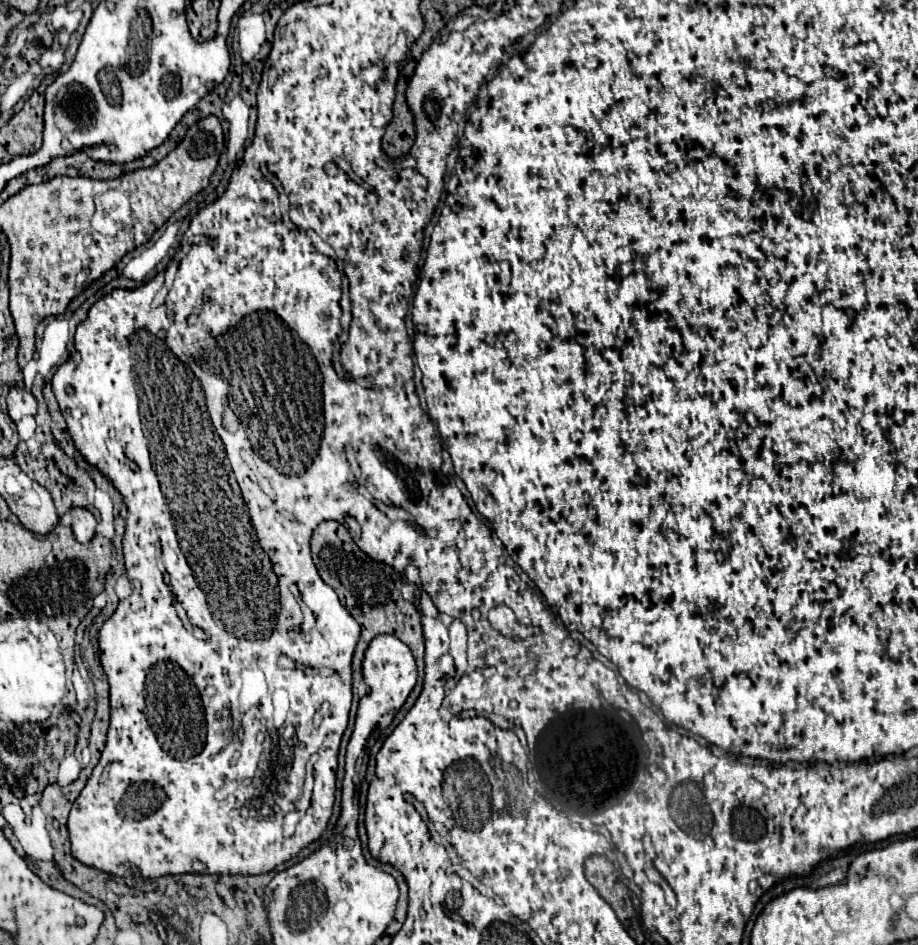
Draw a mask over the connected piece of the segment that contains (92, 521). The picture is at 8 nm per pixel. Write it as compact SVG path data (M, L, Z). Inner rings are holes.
M72 508L70 512L72 516L72 532L74 532L74 538L76 542L80 544L88 544L88 540L94 538L96 534L96 518L94 514L88 510L88 508Z

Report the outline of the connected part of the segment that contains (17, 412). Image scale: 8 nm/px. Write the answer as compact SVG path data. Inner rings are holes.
M11 390L8 393L8 412L12 420L20 420L22 416L36 414L36 398L34 396L11 396Z

